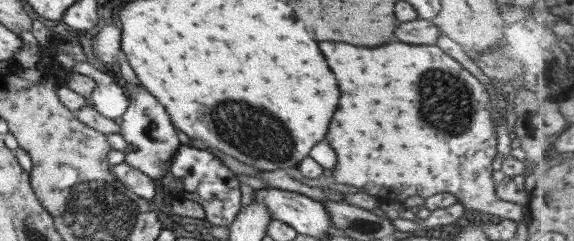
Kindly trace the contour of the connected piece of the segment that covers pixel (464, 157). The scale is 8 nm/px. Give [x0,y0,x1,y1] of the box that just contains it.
[319,41,526,222]

